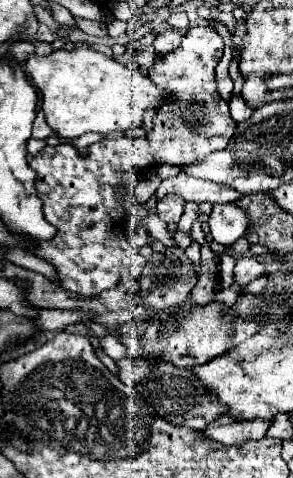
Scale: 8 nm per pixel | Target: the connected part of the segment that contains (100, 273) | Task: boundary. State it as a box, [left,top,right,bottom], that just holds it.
[29,26,235,296]

